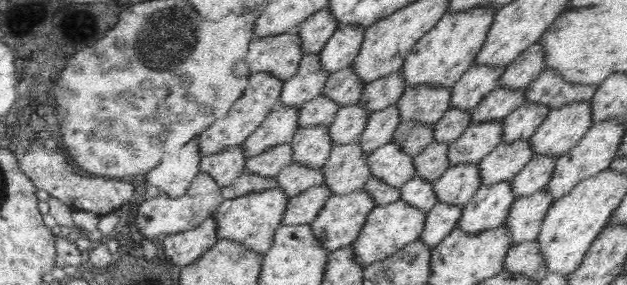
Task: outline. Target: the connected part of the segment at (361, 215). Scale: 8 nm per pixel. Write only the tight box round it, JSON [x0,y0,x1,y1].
[310,189,376,252]

